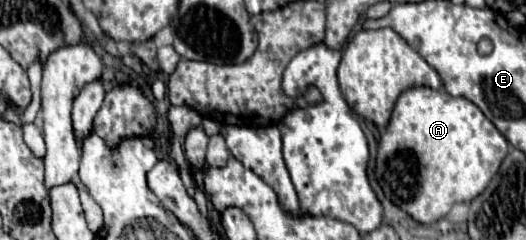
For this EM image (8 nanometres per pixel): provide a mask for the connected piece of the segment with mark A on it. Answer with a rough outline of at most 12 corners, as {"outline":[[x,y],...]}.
{"outline":[[411,87],[379,141],[419,223],[473,201],[509,153],[465,97]]}

